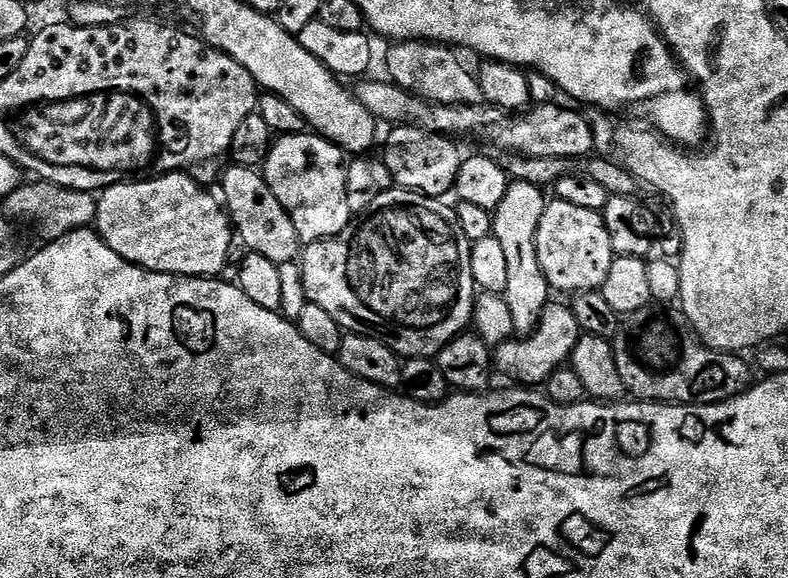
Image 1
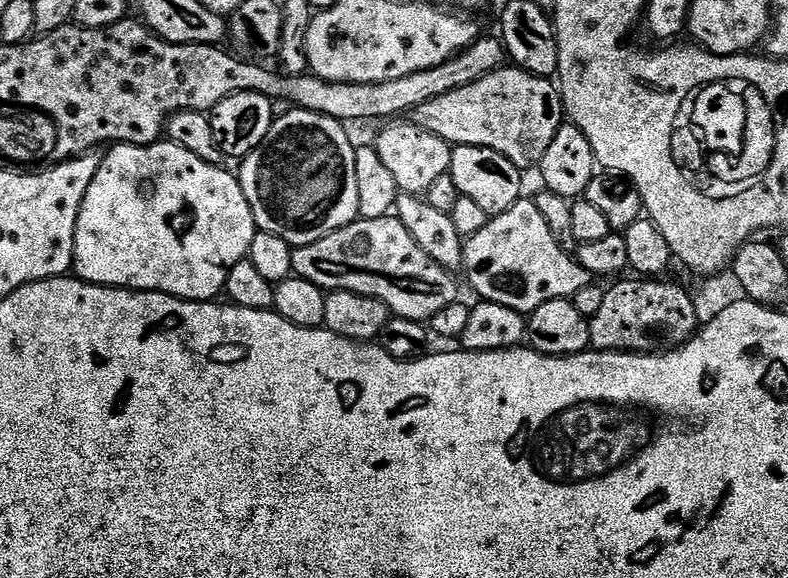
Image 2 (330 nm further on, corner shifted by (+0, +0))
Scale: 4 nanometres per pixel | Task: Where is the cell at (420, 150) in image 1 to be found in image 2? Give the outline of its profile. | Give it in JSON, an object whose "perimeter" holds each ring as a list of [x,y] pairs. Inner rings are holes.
{"perimeter":[[[406,118],[385,123],[381,128],[384,129],[381,130],[380,137],[374,141],[374,147],[378,158],[382,158],[382,162],[390,169],[394,182],[398,182],[403,195],[427,197],[430,185],[437,178],[451,173],[453,145],[438,138],[438,134],[430,134],[430,130],[422,130],[422,126]]]}

